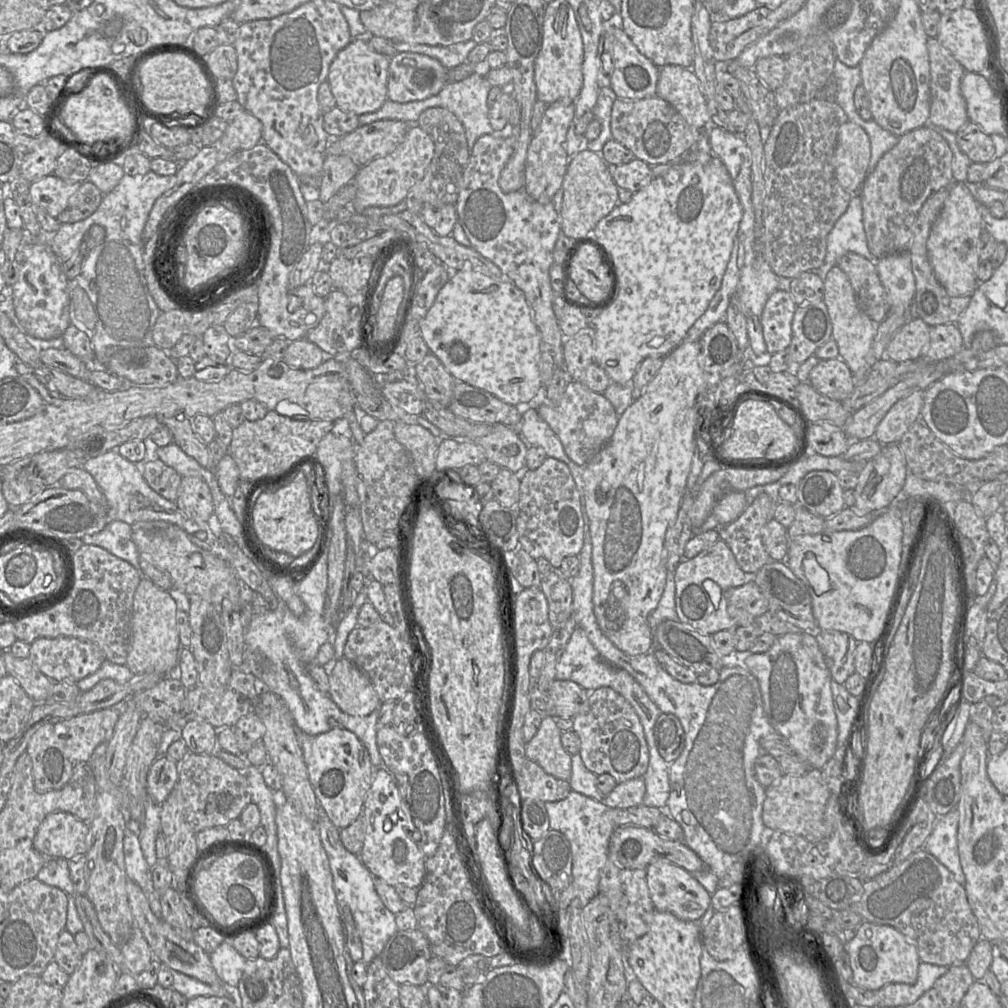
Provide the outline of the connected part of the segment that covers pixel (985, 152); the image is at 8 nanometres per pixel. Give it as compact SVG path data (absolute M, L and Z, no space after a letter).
M968 121L955 135L960 150L972 163L987 164L995 157L995 146L991 136L978 124Z

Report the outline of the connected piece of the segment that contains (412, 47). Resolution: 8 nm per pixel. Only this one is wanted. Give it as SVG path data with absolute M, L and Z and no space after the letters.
M473 39L448 46L430 46L425 44L409 44L395 42L397 53L413 52L437 59L447 69L454 68L466 61L470 51L476 46Z

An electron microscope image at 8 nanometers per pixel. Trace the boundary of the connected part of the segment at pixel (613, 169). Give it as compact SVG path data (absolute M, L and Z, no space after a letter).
M637 158L626 164L610 165L610 173L619 190L630 192L637 192L653 179L651 166Z

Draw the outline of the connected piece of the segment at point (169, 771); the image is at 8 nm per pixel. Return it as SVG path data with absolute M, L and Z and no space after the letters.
M161 756L151 764L147 774L147 792L152 800L162 804L175 788L178 780L178 762Z

